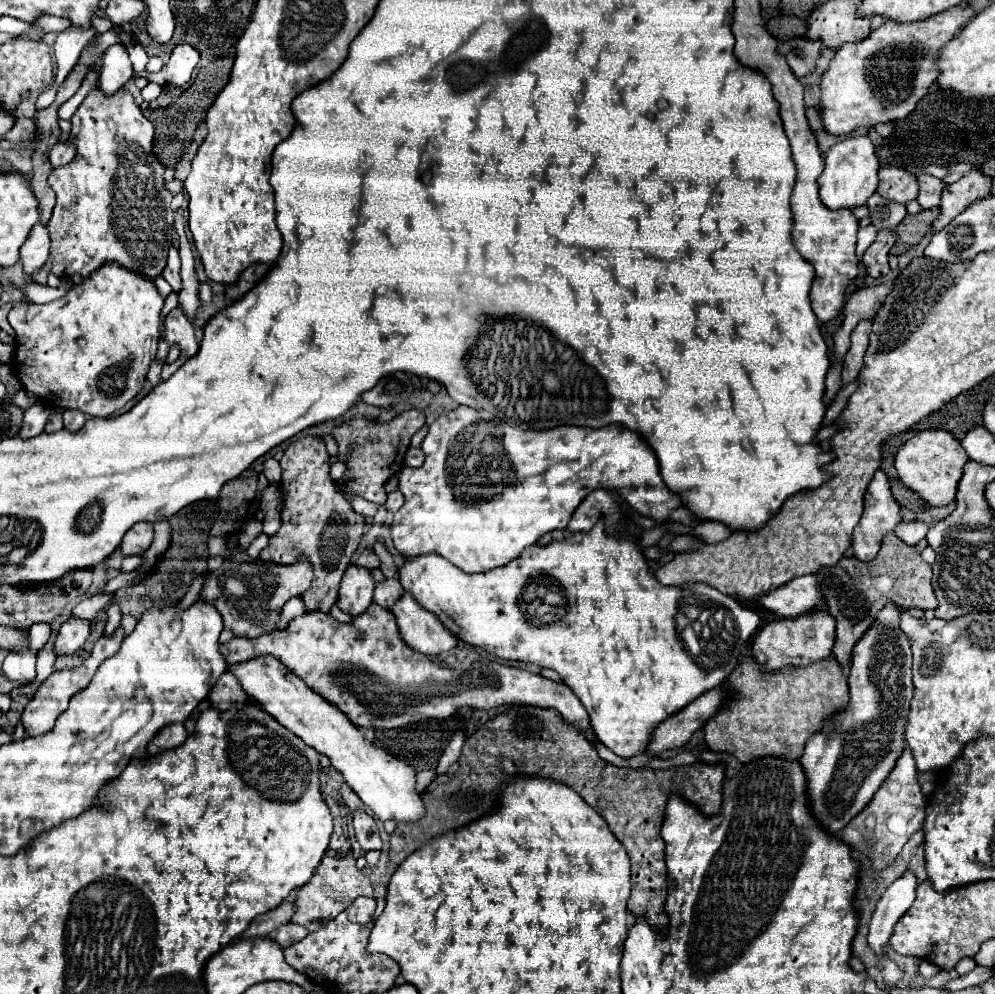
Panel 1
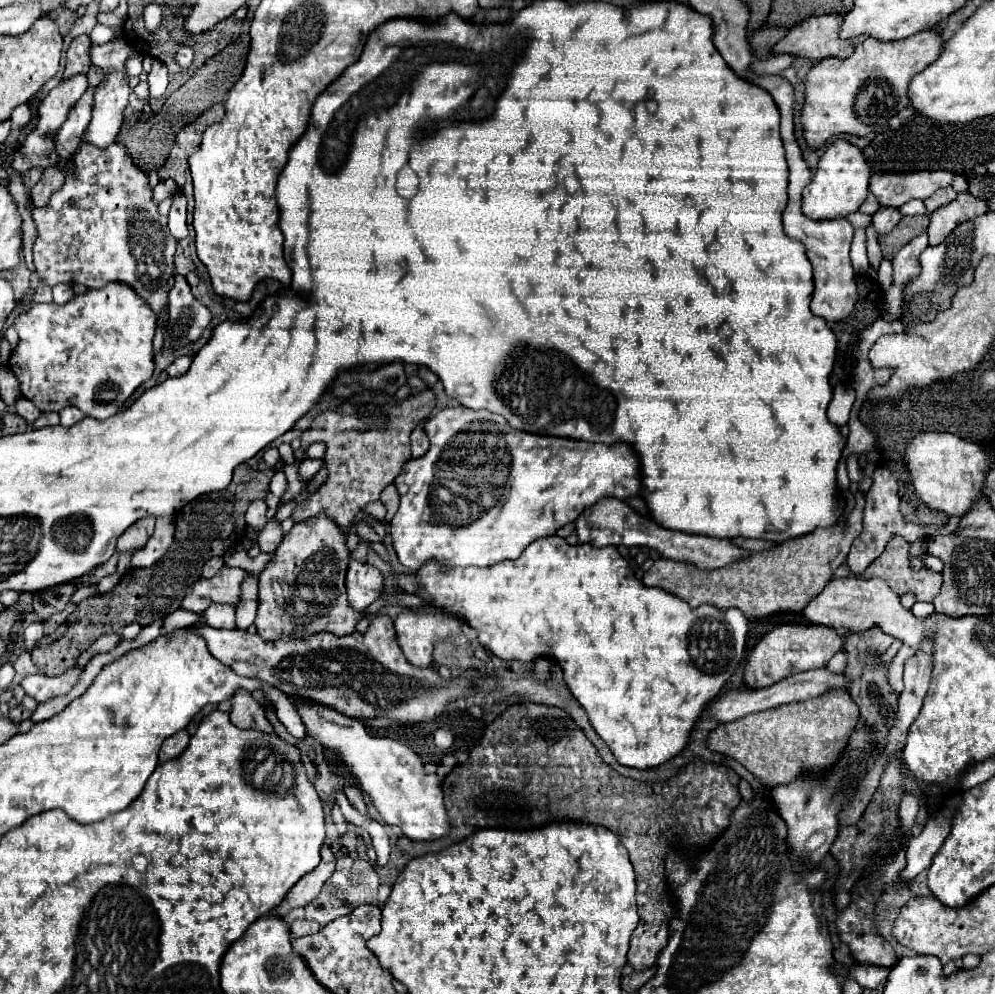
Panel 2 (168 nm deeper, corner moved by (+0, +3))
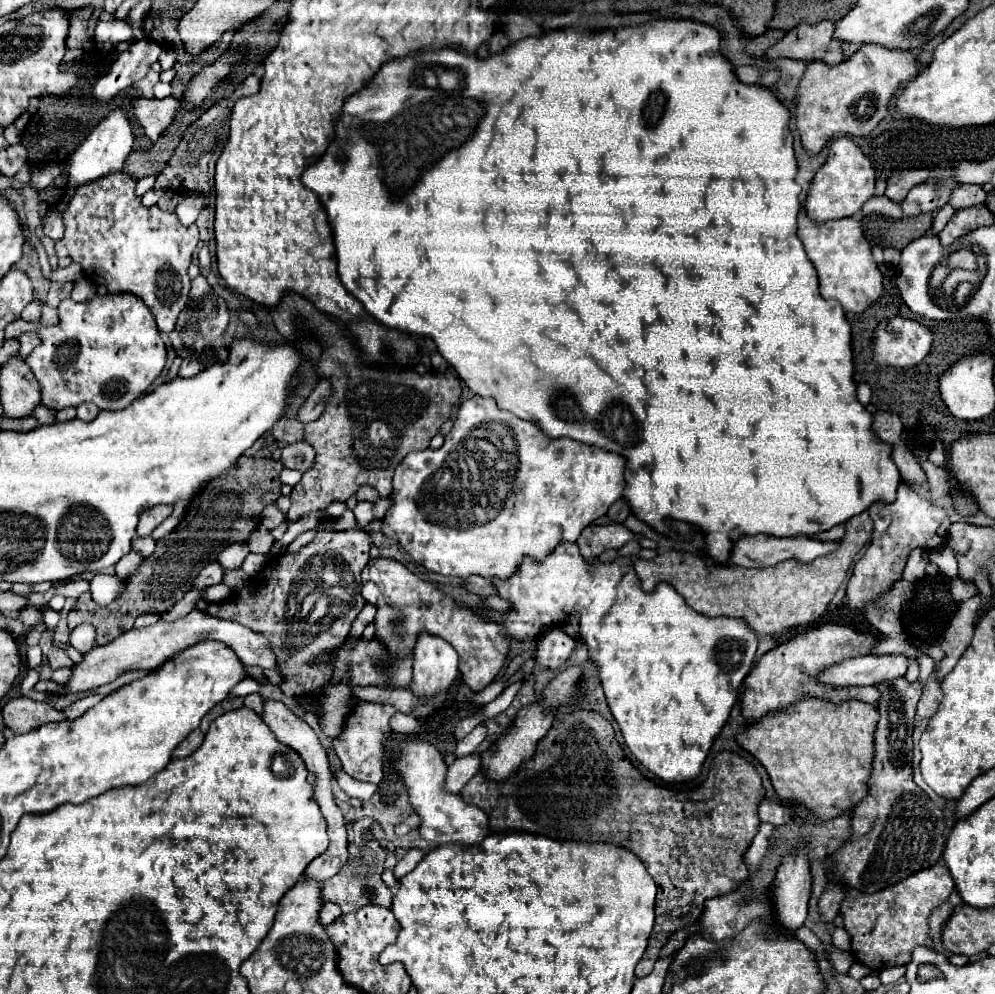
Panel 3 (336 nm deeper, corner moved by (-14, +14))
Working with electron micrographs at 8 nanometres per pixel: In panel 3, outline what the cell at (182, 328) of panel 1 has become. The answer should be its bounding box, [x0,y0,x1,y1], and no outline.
[178,358,202,378]

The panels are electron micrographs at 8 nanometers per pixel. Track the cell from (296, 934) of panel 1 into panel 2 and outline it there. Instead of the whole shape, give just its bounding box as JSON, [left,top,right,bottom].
[290,919,320,939]

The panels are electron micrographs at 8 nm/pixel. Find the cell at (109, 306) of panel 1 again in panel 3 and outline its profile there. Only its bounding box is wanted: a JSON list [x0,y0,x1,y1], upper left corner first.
[26,294,166,410]

